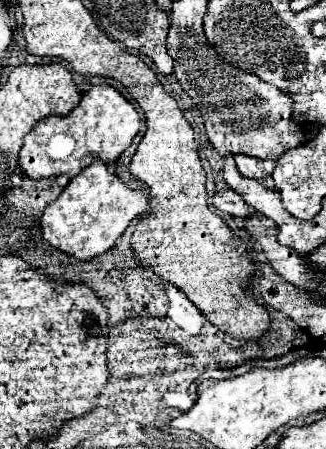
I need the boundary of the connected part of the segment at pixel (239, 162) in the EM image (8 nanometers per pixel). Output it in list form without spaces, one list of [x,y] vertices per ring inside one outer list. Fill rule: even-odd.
[[[235,155],[235,165],[237,165],[239,173],[247,179],[263,179],[263,177],[271,175],[275,169],[275,161],[259,161],[259,159],[247,157],[247,155]]]

